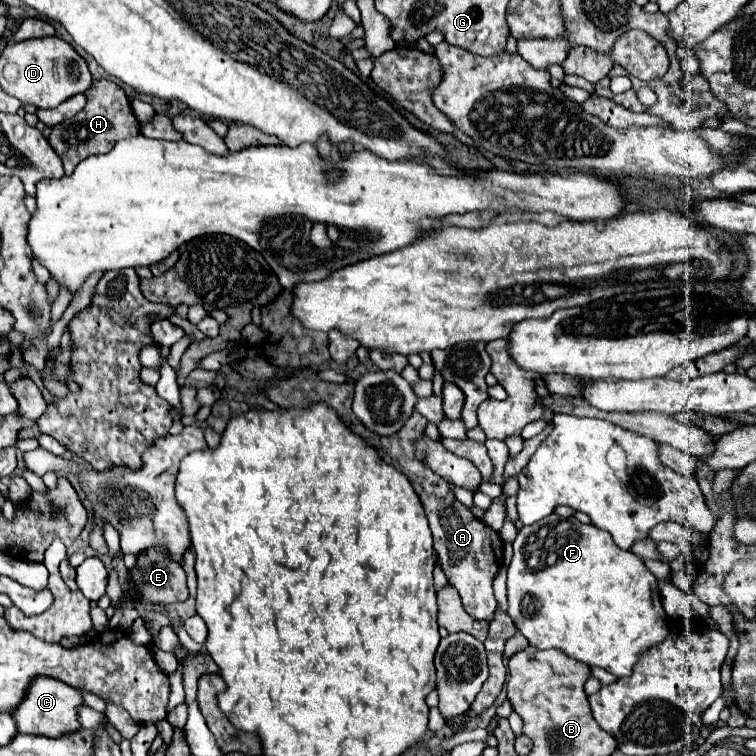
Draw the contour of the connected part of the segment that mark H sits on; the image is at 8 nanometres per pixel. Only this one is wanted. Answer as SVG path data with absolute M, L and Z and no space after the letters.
M96 80L90 92L86 92L86 100L86 106L74 118L56 124L48 136L50 144L56 148L58 156L64 162L66 174L70 174L70 170L74 170L76 164L86 156L110 152L120 138L132 138L140 132L140 124L132 112L130 100L116 82Z

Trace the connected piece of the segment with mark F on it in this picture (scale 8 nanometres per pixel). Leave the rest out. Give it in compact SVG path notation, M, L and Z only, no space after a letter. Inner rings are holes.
M550 514L536 524L524 526L512 546L514 558L508 566L508 614L532 646L540 650L560 648L588 666L600 666L614 676L630 676L640 654L670 634L656 576L634 552L618 548L606 530L594 528L594 524L582 524L574 516L560 518L558 514Z

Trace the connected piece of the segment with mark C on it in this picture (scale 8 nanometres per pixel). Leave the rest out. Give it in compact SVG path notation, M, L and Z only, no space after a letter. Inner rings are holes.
M36 676L30 682L22 702L10 714L12 714L12 718L18 726L18 732L58 738L58 736L80 730L80 722L78 722L78 714L76 714L80 704L84 704L80 692L76 692L68 684L64 684L60 680L54 680L50 676Z

